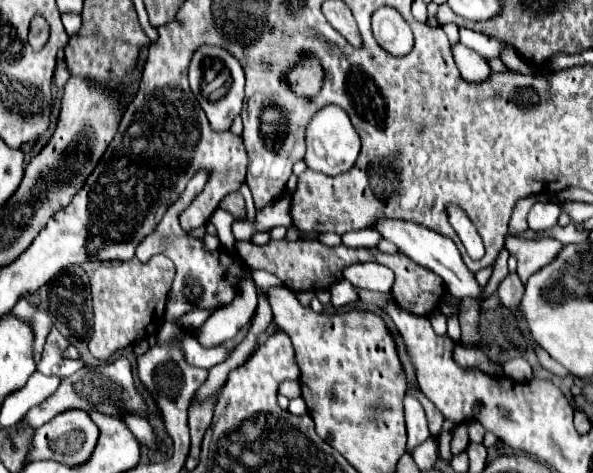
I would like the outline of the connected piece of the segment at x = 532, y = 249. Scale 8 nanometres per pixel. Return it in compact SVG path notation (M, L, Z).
M507 234L505 248L516 257L516 272L520 276L522 284L526 284L532 274L536 274L538 270L548 266L552 260L556 260L556 256L564 248L564 244L558 242L558 240L552 240L552 238L532 241L512 237Z

